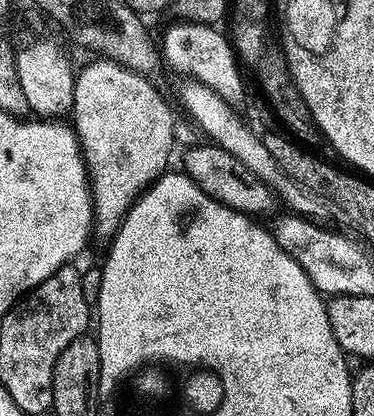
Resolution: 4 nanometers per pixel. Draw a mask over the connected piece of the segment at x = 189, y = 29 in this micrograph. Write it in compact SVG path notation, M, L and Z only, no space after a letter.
M177 20L176 25L172 25L164 33L164 43L162 41L162 61L165 66L169 65L176 73L181 73L184 79L191 79L198 84L204 84L212 91L216 92L227 105L240 107L244 101L244 81L240 78L242 74L241 66L238 64L238 58L233 50L231 40L224 37L221 31L215 25L203 25L193 21Z

